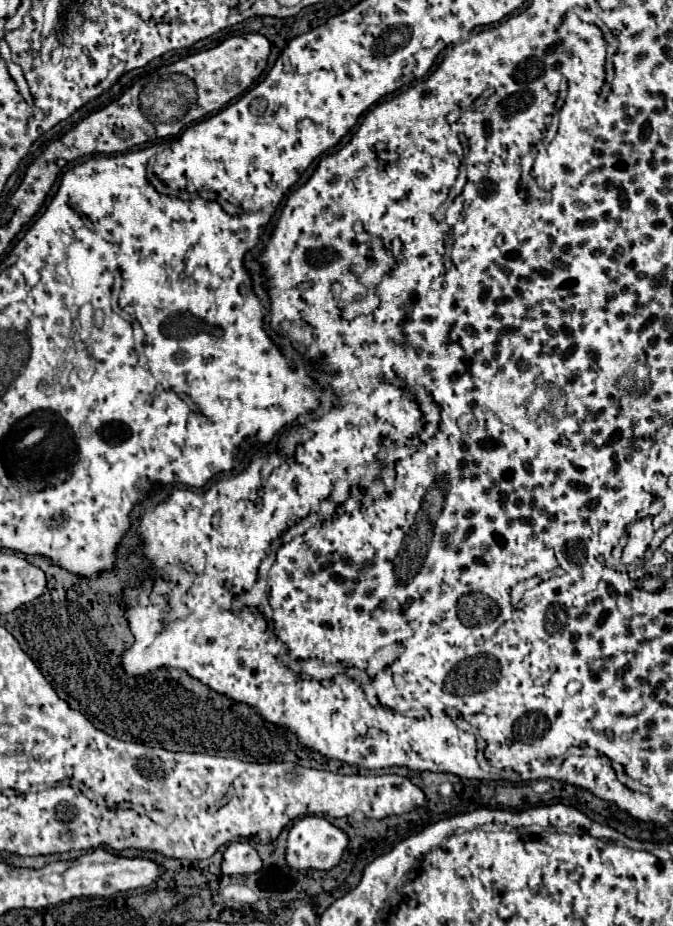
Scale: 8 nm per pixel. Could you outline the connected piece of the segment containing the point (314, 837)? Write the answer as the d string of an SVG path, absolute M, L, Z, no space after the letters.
M304 816L294 822L294 826L288 832L288 848L286 848L286 860L290 868L296 870L330 870L340 862L340 856L348 844L346 832L340 828L332 826L326 818L322 816Z

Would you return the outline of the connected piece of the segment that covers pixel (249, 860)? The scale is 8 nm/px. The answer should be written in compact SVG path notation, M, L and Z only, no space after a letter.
M234 841L224 852L222 872L224 874L252 874L262 868L262 860L256 848L246 841Z

